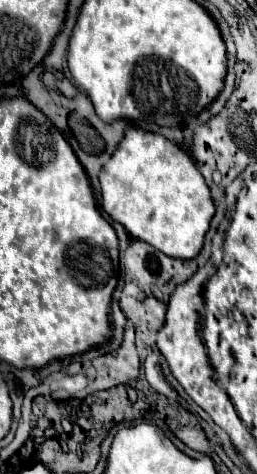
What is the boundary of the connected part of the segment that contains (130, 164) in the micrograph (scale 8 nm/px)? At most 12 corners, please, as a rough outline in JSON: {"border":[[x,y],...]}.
{"border":[[127,129],[99,173],[131,237],[193,259],[215,213],[179,145]]}

